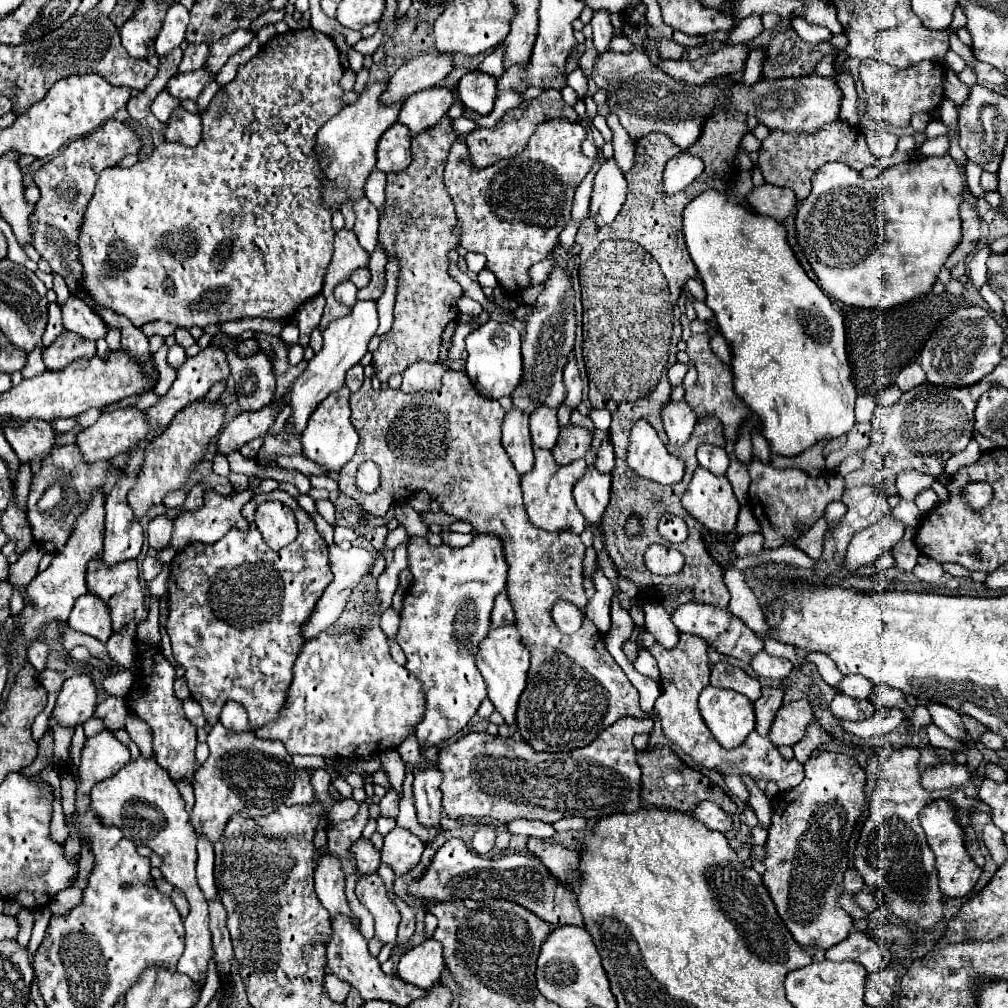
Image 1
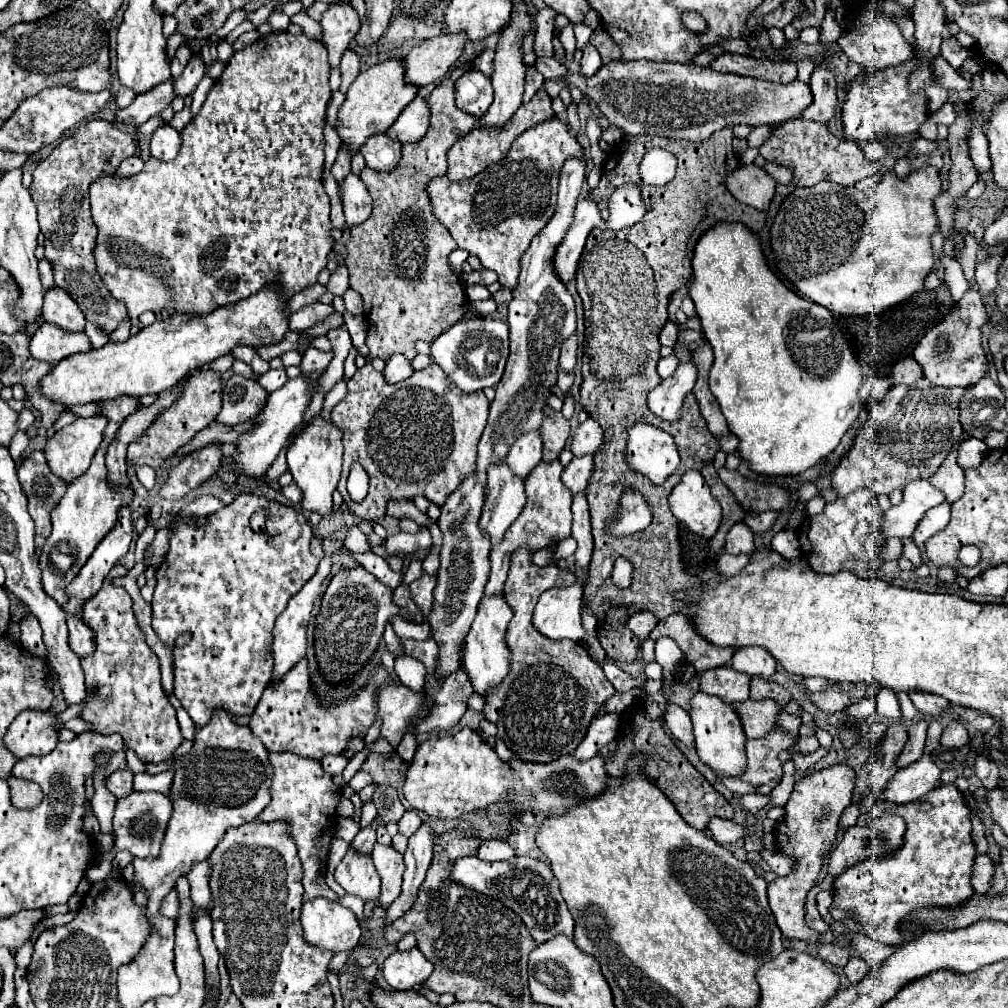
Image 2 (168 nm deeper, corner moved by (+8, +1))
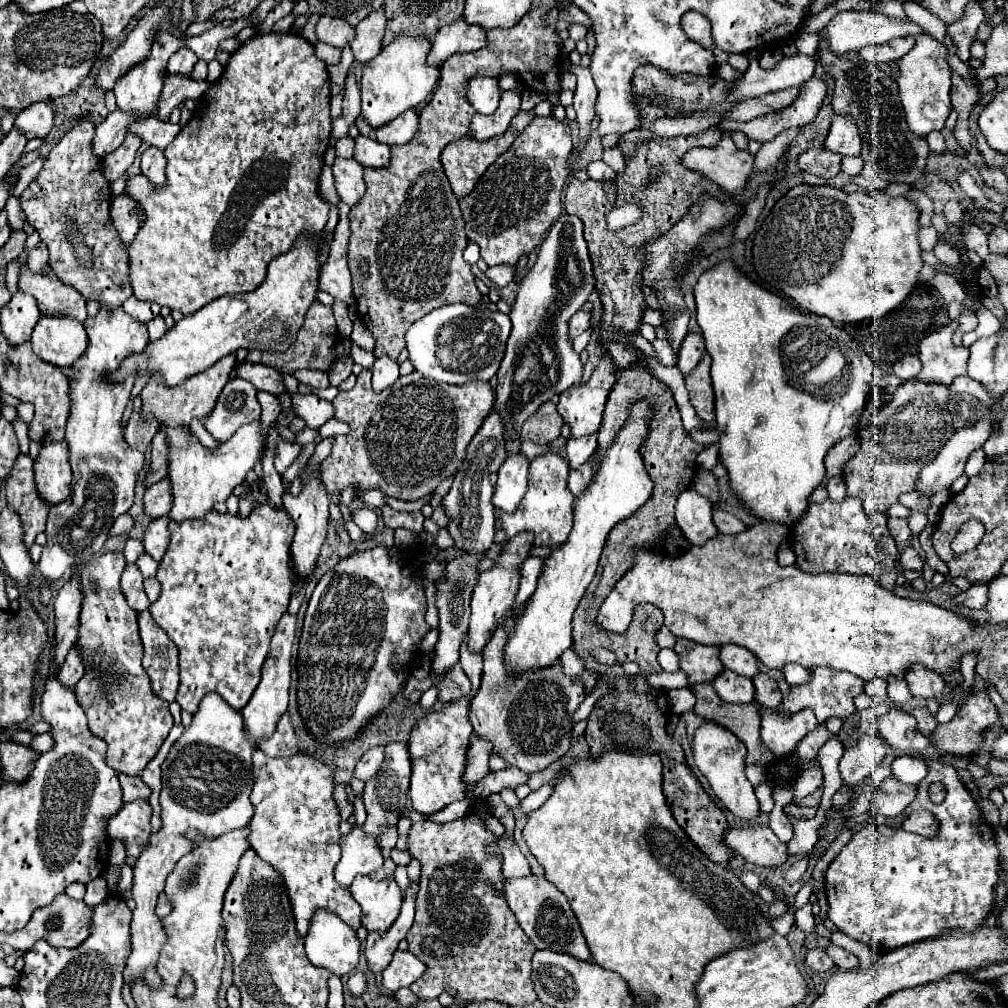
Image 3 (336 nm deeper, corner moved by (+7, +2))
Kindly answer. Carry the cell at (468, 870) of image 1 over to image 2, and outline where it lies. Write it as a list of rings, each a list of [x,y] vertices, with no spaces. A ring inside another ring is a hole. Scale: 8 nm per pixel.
[[[459,857],[451,867],[451,879],[457,879],[459,885],[473,891],[491,895],[499,899],[505,907],[513,909],[537,943],[545,943],[555,935],[563,933],[573,937],[573,917],[567,909],[567,903],[561,897],[557,877],[549,863],[531,859],[531,857],[511,857],[507,861],[483,861],[479,857]]]

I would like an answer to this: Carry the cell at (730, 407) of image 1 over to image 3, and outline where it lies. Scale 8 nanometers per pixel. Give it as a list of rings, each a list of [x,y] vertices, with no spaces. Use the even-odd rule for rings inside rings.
[[[704,354],[698,362],[698,366],[686,374],[686,390],[690,394],[690,404],[696,410],[696,416],[704,424],[714,422],[714,394],[712,394],[712,382],[710,382],[710,356]]]

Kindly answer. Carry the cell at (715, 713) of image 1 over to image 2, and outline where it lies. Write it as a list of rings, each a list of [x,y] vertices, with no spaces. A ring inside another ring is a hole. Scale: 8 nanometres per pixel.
[[[697,691],[691,697],[691,721],[695,733],[695,747],[703,763],[707,763],[715,773],[739,777],[745,769],[745,731],[741,727],[741,719],[731,703],[725,703],[717,695],[705,695]]]

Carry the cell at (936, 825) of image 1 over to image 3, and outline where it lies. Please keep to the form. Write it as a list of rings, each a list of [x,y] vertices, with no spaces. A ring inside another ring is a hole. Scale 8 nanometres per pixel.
[[[924,758],[924,764],[928,774],[922,782],[918,782],[918,798],[904,810],[904,814],[896,820],[888,820],[882,828],[856,830],[852,840],[840,850],[826,870],[826,896],[830,904],[828,918],[838,926],[838,930],[872,946],[874,950],[894,950],[920,940],[942,936],[956,928],[970,932],[976,930],[976,926],[982,926],[986,916],[994,912],[994,886],[998,882],[1000,870],[1000,852],[994,840],[994,830],[990,830],[972,794],[960,782],[956,770],[950,764],[932,758]],[[932,782],[942,782],[946,786],[946,798],[942,804],[934,804],[928,798],[928,786]],[[920,808],[930,810],[940,820],[940,832],[936,838],[924,838],[900,828],[902,818]]]

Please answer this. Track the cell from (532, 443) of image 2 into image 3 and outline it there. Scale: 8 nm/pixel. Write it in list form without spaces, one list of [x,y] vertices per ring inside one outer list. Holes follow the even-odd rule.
[[[522,454],[506,458],[497,472],[492,506],[502,512],[514,512],[526,494],[528,486],[528,460]]]

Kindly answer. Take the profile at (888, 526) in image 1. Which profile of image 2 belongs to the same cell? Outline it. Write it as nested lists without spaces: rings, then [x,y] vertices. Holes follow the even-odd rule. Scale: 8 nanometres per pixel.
[[[927,479],[911,481],[903,489],[903,501],[897,507],[883,511],[881,515],[881,535],[883,539],[891,537],[911,537],[921,517],[939,503],[945,501],[945,495],[935,489]]]

